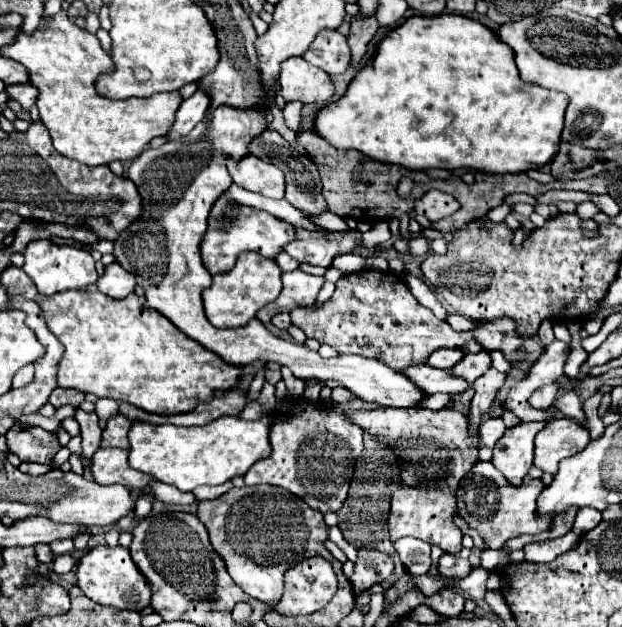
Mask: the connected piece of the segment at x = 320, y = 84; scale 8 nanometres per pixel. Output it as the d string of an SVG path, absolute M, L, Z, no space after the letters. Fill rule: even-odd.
M292 57L282 63L280 71L280 93L284 101L300 101L300 103L326 103L334 95L334 85L330 75L322 69L306 63L302 57Z

